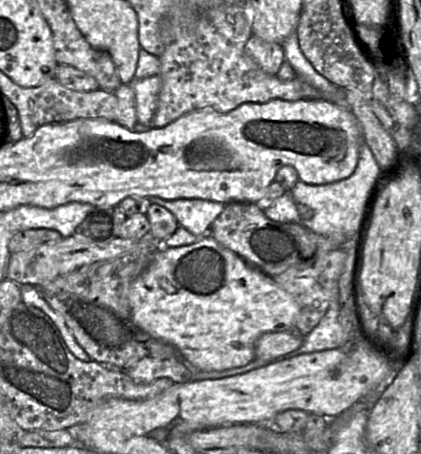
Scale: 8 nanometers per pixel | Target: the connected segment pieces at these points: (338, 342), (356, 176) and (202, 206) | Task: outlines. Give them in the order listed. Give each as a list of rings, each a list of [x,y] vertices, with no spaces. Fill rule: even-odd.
[[[338,289],[338,297],[333,299],[318,325],[309,334],[304,336],[301,347],[280,359],[286,359],[300,354],[341,348],[351,340],[357,339],[358,337],[349,337],[348,332],[339,322],[339,311],[340,304]]]
[[[361,143],[358,163],[351,176],[322,185],[307,184],[299,180],[291,191],[286,191],[266,208],[264,214],[276,222],[300,224],[319,235],[343,234],[348,239],[352,239],[359,222],[367,219],[378,186],[387,174],[386,169],[382,169],[375,160],[370,148],[365,143]],[[297,204],[309,208],[312,218],[302,219]]]
[[[150,197],[149,200],[169,210],[180,227],[198,238],[208,235],[215,219],[223,211],[225,204],[198,198],[167,200]]]

